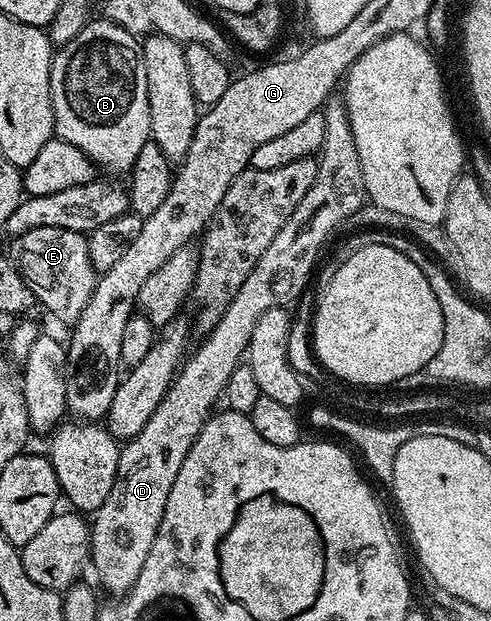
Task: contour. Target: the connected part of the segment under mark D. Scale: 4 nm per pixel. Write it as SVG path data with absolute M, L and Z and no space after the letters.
M337 98L330 99L323 115L325 133L316 157L317 169L311 190L303 194L303 202L295 206L291 218L283 222L283 230L279 230L271 246L263 250L263 258L255 262L251 274L247 274L243 286L239 286L225 307L225 313L208 329L206 336L209 337L194 352L192 349L191 355L182 363L169 385L169 393L163 402L159 402L147 426L124 441L115 486L111 486L107 502L92 513L89 534L91 568L97 571L102 586L109 592L128 594L135 586L135 578L139 578L147 554L151 554L151 542L155 542L155 534L159 534L167 494L171 494L171 486L175 486L179 466L183 466L183 458L187 458L195 438L218 407L227 378L231 378L231 370L235 370L248 353L255 322L259 322L267 310L288 309L289 304L304 294L313 276L317 255L328 242L329 235L367 204L363 166L359 166L359 150L355 150L355 138L344 103Z

